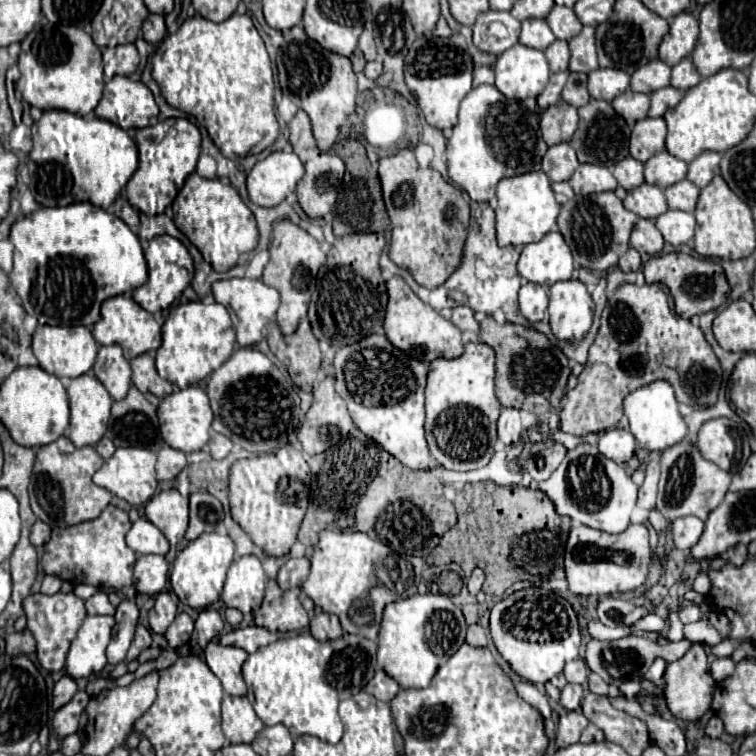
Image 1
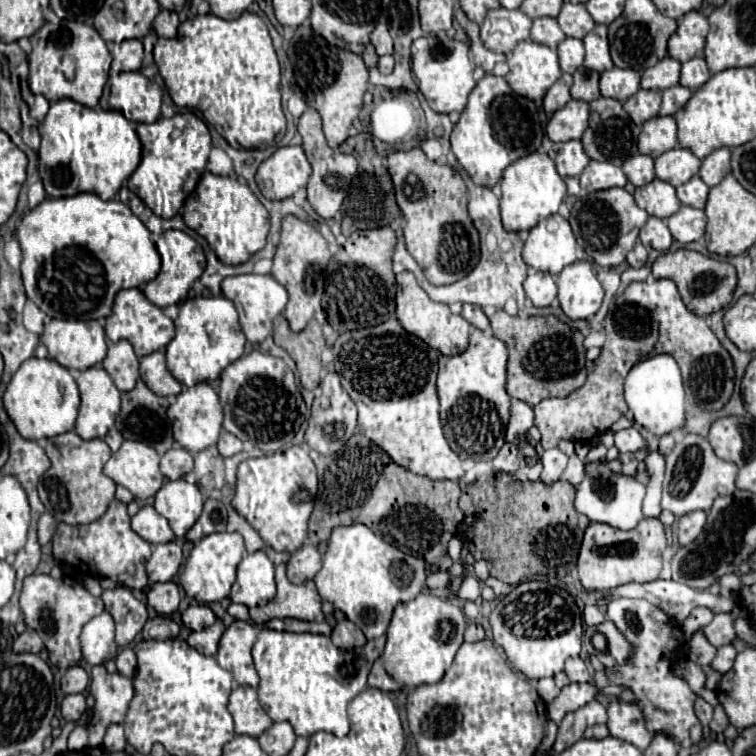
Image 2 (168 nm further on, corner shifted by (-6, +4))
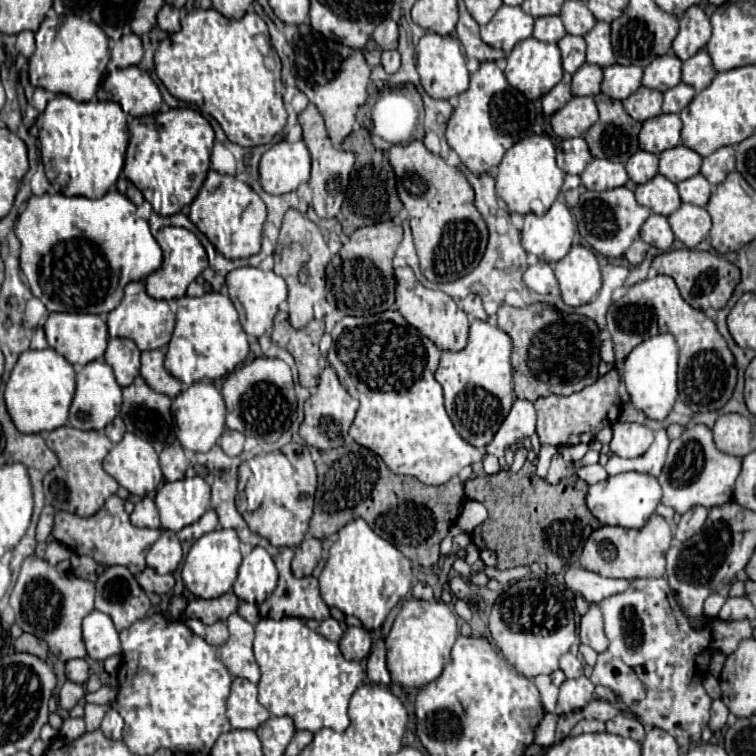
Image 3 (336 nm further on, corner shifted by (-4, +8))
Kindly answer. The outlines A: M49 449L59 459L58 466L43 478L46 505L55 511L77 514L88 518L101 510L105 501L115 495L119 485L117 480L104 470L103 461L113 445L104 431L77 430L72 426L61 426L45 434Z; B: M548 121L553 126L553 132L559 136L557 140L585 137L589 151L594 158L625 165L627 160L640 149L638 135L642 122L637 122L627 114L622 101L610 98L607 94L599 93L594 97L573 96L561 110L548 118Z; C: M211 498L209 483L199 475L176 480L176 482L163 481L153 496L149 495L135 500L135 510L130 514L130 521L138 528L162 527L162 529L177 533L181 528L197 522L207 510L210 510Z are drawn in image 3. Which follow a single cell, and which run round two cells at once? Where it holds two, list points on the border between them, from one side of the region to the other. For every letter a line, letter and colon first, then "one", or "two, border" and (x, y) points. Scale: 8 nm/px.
A: one
B: two, border (594, 97), (593, 101), (597, 108), (598, 117), (588, 128), (584, 136)
C: two, border (153, 496), (157, 511), (161, 526)

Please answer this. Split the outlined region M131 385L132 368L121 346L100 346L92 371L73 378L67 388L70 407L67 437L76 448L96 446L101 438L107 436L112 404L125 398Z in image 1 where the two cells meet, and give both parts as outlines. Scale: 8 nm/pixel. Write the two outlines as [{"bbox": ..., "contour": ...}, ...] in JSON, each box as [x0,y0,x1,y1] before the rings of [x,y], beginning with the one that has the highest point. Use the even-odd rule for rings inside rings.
[{"bbox":[94,344,132,401],"contour":[[[118,344],[100,346],[96,356],[94,372],[105,386],[113,401],[125,398],[132,385],[132,368]]]},{"bbox":[67,372,113,448],"contour":[[[86,372],[77,378],[73,378],[67,388],[69,394],[70,423],[67,429],[67,437],[76,448],[83,446],[96,446],[101,438],[109,432],[109,418],[113,398],[111,398],[105,386],[97,379],[94,372]]]}]

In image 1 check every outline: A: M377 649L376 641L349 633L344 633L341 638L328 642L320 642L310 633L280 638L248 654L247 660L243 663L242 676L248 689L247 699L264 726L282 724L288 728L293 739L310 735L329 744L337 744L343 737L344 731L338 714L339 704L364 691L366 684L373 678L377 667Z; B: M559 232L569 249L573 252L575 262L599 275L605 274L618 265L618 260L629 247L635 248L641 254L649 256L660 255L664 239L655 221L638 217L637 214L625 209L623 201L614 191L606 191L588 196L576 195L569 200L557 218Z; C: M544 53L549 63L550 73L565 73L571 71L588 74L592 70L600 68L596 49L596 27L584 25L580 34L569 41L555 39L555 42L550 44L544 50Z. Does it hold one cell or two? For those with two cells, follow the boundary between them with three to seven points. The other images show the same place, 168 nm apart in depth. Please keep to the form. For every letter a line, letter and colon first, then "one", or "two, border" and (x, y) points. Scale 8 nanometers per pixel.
A: one
B: two, border (638, 217), (629, 237), (630, 246)
C: two, border (568, 41), (570, 51), (569, 70)

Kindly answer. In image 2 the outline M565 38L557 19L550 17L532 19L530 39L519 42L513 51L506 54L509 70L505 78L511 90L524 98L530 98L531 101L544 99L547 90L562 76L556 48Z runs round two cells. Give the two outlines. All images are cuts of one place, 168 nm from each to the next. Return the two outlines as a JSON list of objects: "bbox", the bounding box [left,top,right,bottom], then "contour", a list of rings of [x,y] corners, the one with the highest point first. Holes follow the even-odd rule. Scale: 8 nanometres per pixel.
[{"bbox":[530,17,566,50],"contour":[[[542,17],[532,19],[530,39],[538,44],[544,44],[556,50],[559,42],[566,38],[563,30],[561,30],[557,19],[550,17]]]},{"bbox":[505,39,562,101],"contour":[[[531,39],[519,42],[506,56],[507,64],[509,64],[508,74],[505,76],[507,84],[515,93],[524,98],[530,98],[531,101],[544,99],[547,90],[562,76],[557,51],[551,50],[544,44],[533,42]]]}]

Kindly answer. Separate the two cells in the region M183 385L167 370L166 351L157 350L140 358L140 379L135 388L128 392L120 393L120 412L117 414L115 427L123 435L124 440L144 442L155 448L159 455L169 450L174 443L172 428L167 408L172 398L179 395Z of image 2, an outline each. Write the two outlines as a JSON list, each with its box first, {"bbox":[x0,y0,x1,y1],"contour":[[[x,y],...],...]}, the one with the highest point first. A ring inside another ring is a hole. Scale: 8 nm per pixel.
[{"bbox":[140,350,183,399],"contour":[[[157,350],[140,358],[140,379],[146,382],[154,394],[170,399],[183,389],[183,385],[167,370],[165,350]]]},{"bbox":[115,379,174,455],"contour":[[[138,379],[135,388],[128,392],[120,393],[120,412],[117,414],[115,427],[123,435],[124,440],[135,440],[144,442],[148,446],[155,448],[159,455],[169,450],[174,443],[172,428],[169,417],[167,417],[167,408],[171,400],[163,395],[154,394],[150,387]]]}]

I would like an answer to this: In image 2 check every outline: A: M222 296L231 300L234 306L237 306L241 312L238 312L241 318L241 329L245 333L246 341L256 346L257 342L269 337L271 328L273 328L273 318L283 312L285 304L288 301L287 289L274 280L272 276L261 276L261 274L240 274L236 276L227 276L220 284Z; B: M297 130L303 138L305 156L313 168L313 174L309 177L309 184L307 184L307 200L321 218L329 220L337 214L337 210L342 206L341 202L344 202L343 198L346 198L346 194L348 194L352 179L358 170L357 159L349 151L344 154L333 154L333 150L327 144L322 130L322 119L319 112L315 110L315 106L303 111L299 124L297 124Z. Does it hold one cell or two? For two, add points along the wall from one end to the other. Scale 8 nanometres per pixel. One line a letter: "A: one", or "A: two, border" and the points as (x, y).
A: one
B: one

